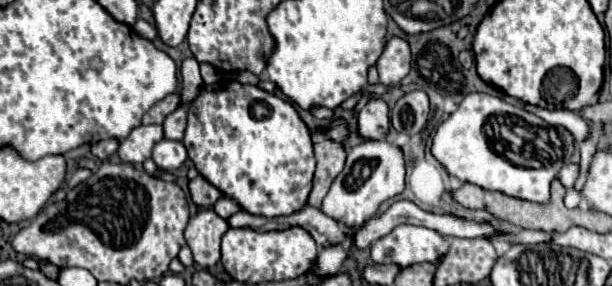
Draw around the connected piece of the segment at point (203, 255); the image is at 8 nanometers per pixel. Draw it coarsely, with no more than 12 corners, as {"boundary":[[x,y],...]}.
{"boundary":[[198,211],[186,227],[186,245],[202,269],[220,261],[228,231],[216,211]]}

